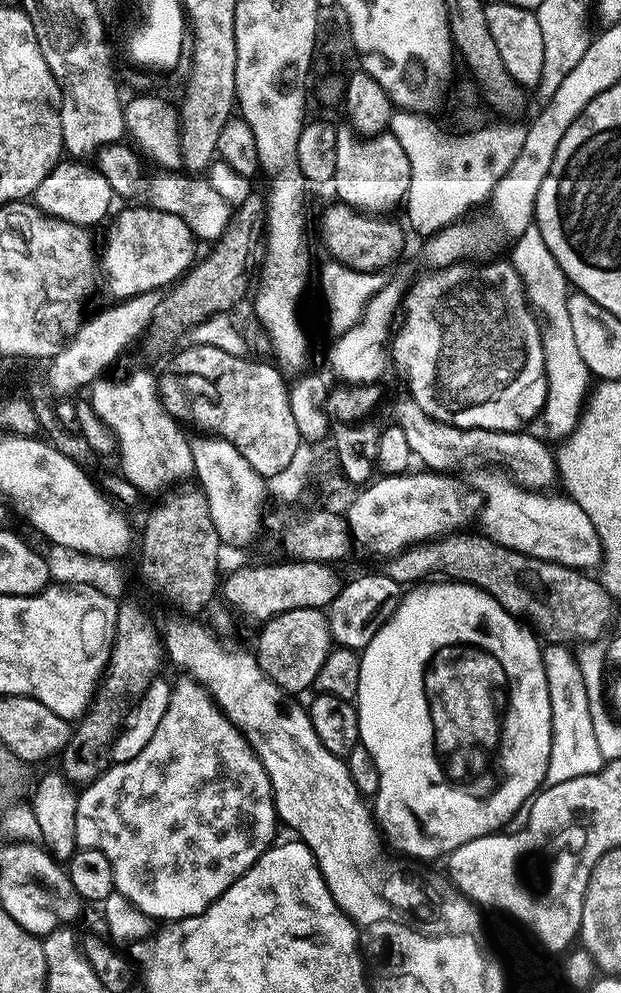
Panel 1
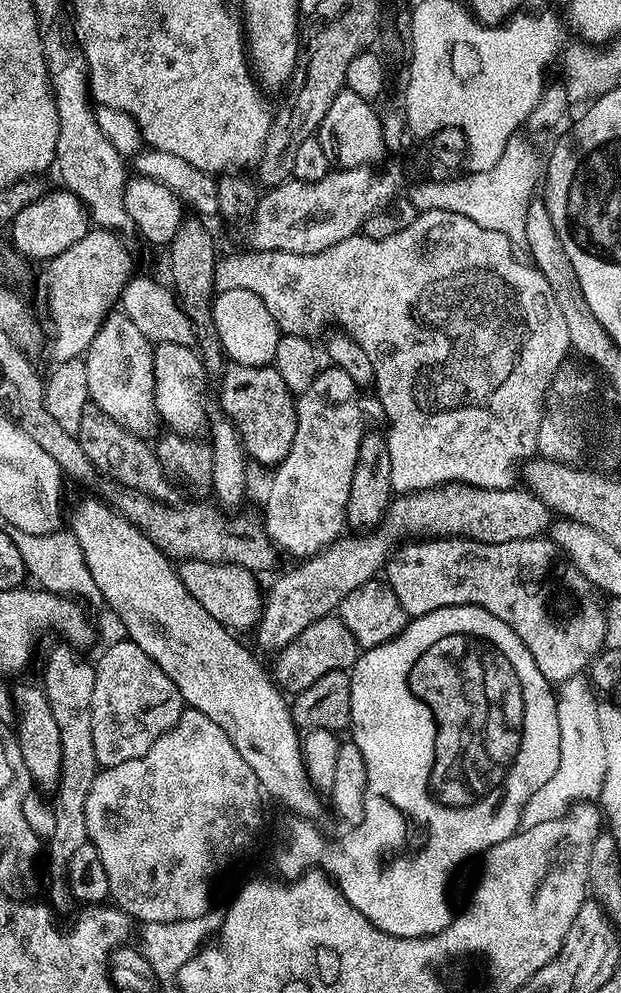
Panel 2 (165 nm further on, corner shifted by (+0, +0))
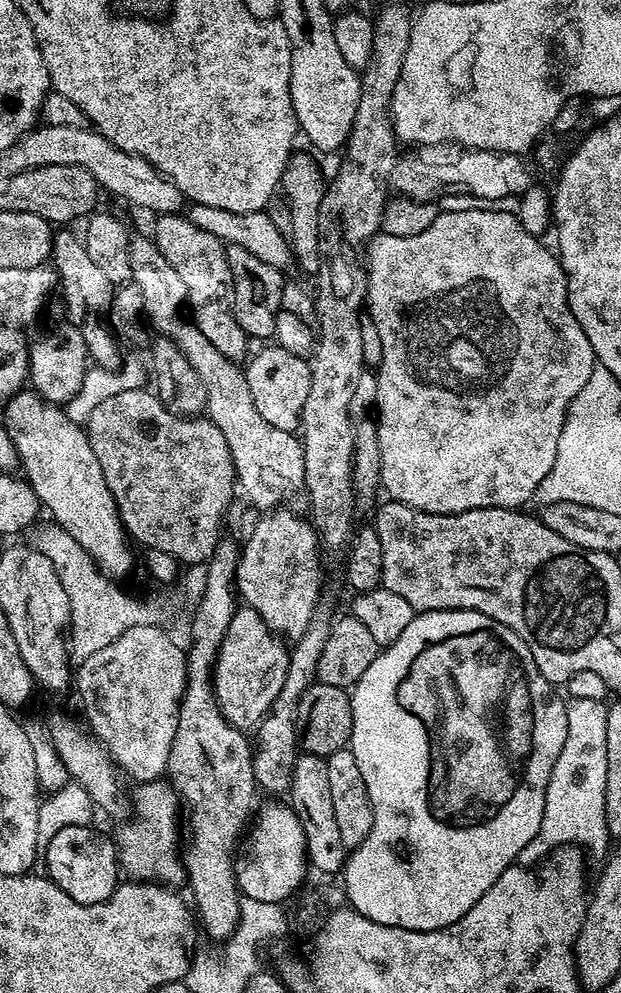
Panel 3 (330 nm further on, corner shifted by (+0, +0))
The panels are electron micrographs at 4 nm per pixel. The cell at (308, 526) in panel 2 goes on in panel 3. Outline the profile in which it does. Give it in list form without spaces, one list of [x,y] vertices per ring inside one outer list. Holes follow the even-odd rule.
[[[272,510],[261,516],[264,517],[253,526],[252,533],[244,544],[244,552],[242,548],[236,561],[236,590],[239,599],[247,607],[254,609],[277,636],[295,642],[306,630],[316,604],[322,598],[320,592],[322,545],[311,523],[305,517],[303,520],[302,517],[295,516],[292,510]]]

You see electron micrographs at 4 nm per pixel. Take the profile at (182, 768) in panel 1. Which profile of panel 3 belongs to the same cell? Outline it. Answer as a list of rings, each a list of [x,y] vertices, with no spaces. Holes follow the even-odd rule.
[[[163,779],[152,780],[149,784],[140,784],[132,796],[132,817],[128,824],[114,832],[116,854],[120,857],[120,867],[128,872],[133,881],[165,886],[180,886],[185,883],[184,866],[182,863],[182,805],[171,783]]]

